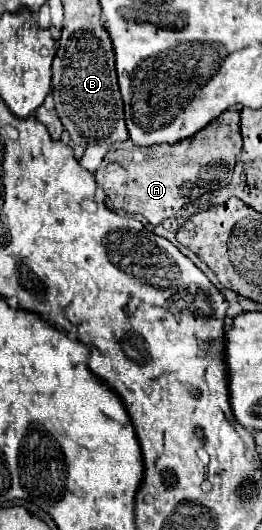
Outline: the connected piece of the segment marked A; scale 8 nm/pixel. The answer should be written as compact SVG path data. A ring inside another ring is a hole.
M226 110L218 120L212 120L190 140L150 148L128 144L108 150L94 176L104 194L114 200L114 206L132 214L142 214L150 224L160 224L162 220L174 216L186 202L224 188L230 182L236 156L240 152L240 114L236 110ZM224 116L228 116L226 122L222 120Z

